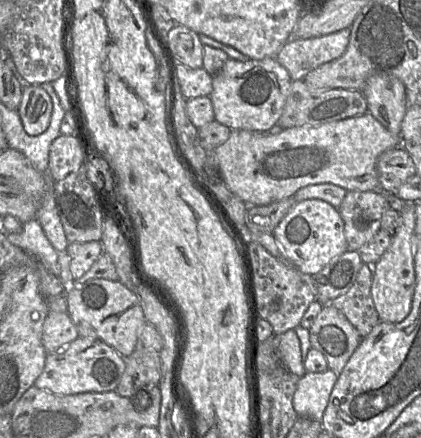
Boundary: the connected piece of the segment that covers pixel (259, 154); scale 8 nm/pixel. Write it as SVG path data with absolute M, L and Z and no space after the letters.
M366 112L321 125L283 129L275 135L243 129L232 130L226 142L208 153L216 157L226 185L232 194L237 195L247 205L264 206L294 196L305 186L320 183L334 184L347 191L382 193L376 162L381 153L395 147L401 147L401 135L394 135Z

